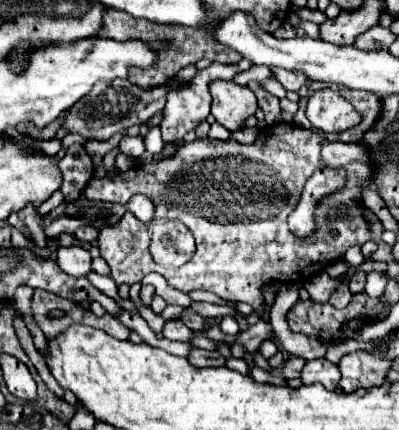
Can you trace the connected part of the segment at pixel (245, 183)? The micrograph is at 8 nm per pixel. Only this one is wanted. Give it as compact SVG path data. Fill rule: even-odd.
M278 123L278 125L266 125L266 143L262 137L258 137L250 145L242 145L234 139L228 139L228 141L196 139L192 143L182 143L180 149L176 151L176 155L172 155L166 161L132 167L126 173L120 173L116 179L92 177L82 195L90 201L110 201L110 203L126 205L134 193L144 193L158 207L168 207L170 215L188 215L188 229L192 231L192 235L196 239L196 251L190 261L186 261L182 267L176 267L176 269L166 269L152 259L150 249L148 249L148 245L150 245L148 225L138 223L138 219L132 213L126 213L116 227L108 229L108 231L100 231L98 247L100 247L102 259L112 269L112 279L116 281L116 285L138 283L138 281L142 281L142 277L146 273L156 271L156 273L164 275L166 281L174 289L180 289L184 293L194 291L194 289L204 289L204 291L216 293L218 297L222 297L226 301L244 301L244 303L252 305L254 309L260 309L264 303L262 285L266 285L270 281L302 283L310 275L322 271L328 263L342 257L348 247L364 245L370 239L368 225L364 223L360 213L350 213L350 217L346 221L330 221L330 223L326 221L326 215L330 215L332 207L342 207L342 205L352 207L356 199L360 201L360 183L368 181L368 179L370 179L370 163L366 163L366 151L362 151L362 141L360 143L328 141L320 133L310 131L310 129L302 129L294 123ZM316 169L344 169L346 171L346 187L344 187L344 191L340 189L336 195L332 193L318 203L316 209L324 207L322 221L316 223L312 237L300 239L290 233L288 215L290 215L290 211L294 211L308 177Z

